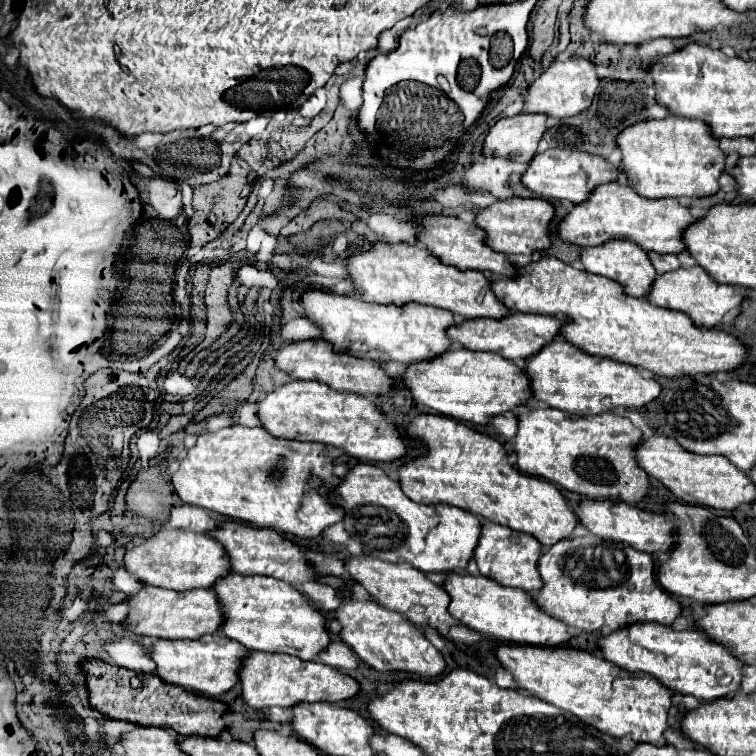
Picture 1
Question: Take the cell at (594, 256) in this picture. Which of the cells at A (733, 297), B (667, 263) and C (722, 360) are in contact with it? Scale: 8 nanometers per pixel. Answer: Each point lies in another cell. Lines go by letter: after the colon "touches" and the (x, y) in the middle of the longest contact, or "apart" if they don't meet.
A: touches (651, 286)
B: touches (652, 264)
C: touches (617, 282)

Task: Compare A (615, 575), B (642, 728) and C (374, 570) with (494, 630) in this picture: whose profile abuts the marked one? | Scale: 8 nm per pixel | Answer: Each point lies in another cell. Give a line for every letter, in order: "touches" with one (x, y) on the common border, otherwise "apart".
A: touches (551, 615)
B: touches (533, 645)
C: touches (448, 605)

